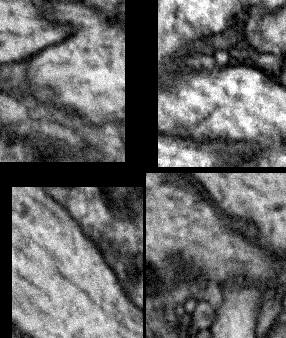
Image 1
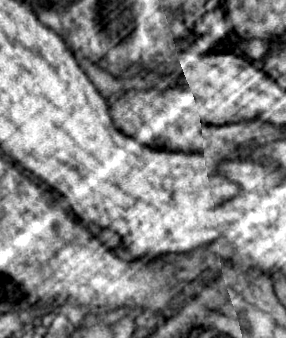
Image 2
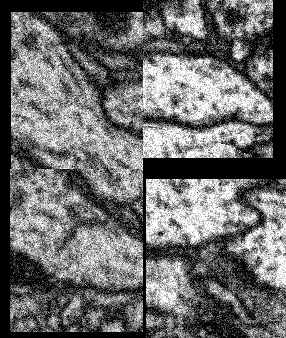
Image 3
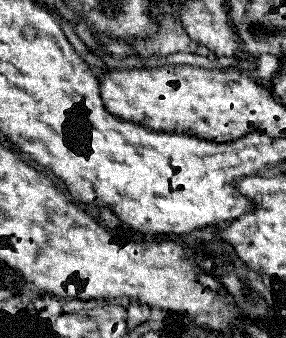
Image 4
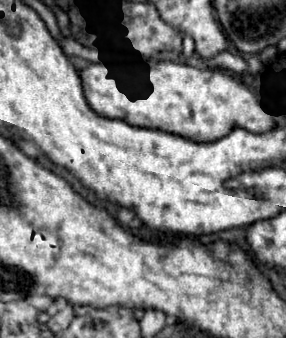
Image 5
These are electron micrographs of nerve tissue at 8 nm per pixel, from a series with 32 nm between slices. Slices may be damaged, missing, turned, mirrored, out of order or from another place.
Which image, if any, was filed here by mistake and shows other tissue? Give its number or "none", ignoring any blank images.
none

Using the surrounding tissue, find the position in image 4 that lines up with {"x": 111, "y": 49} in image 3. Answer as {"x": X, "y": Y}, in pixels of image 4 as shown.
{"x": 112, "y": 41}

